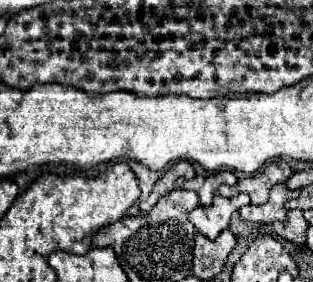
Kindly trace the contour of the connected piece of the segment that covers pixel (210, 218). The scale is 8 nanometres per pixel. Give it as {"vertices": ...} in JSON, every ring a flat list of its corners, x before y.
{"vertices":[[238,194,234,198,216,196,212,206,198,206,198,208,194,208,194,212,190,212,188,218,196,226,198,232,202,232,206,238,214,240,224,228,228,228,232,214,246,204,250,204,250,196,246,196,246,194]]}

